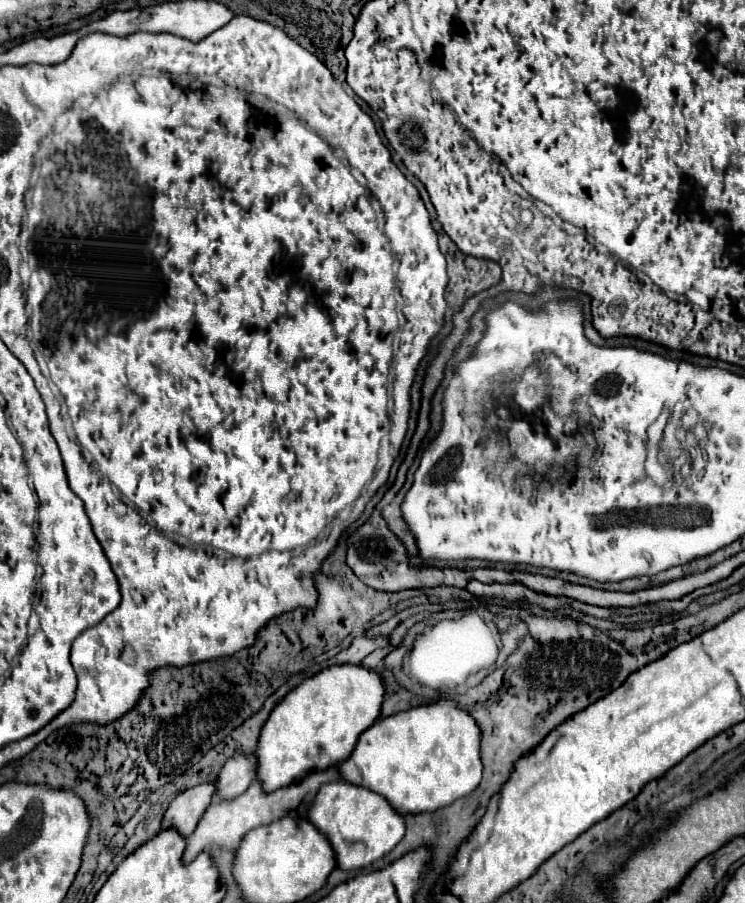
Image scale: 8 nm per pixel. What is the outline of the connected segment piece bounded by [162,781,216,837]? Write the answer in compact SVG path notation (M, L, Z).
M202 783L196 787L190 787L186 791L182 791L180 795L176 795L176 799L170 803L164 821L162 821L162 829L168 827L176 827L180 835L188 837L194 833L204 809L210 805L212 797L216 793L216 783Z

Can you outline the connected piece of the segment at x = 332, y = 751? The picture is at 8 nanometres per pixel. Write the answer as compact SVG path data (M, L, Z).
M332 665L292 689L270 713L258 741L258 779L266 791L298 783L310 771L328 769L344 761L360 733L380 715L384 681L364 665Z

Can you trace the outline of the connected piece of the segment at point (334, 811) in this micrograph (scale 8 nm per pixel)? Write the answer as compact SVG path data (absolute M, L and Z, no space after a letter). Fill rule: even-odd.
M326 783L320 787L314 805L308 811L310 821L330 839L340 869L360 869L390 853L404 837L404 817L382 795L348 783Z

